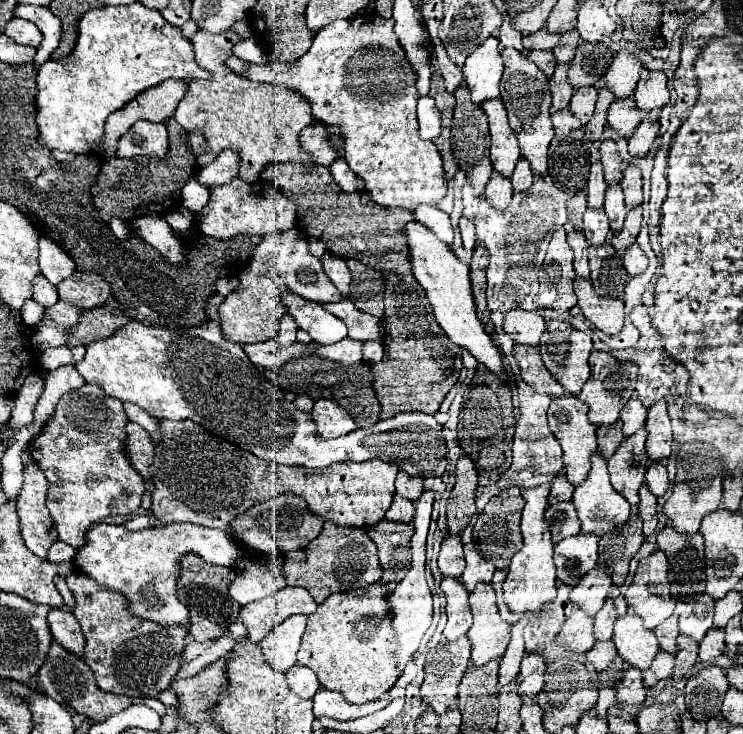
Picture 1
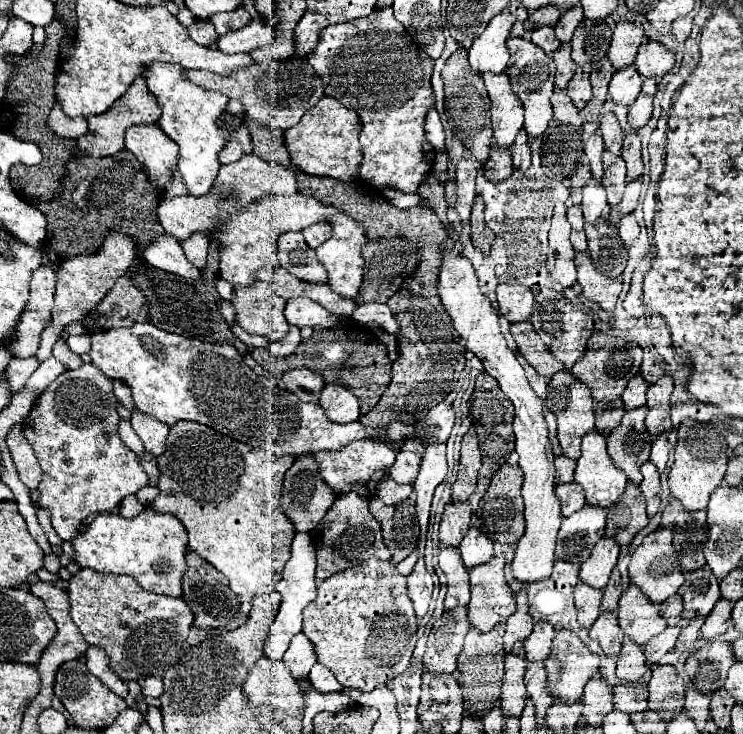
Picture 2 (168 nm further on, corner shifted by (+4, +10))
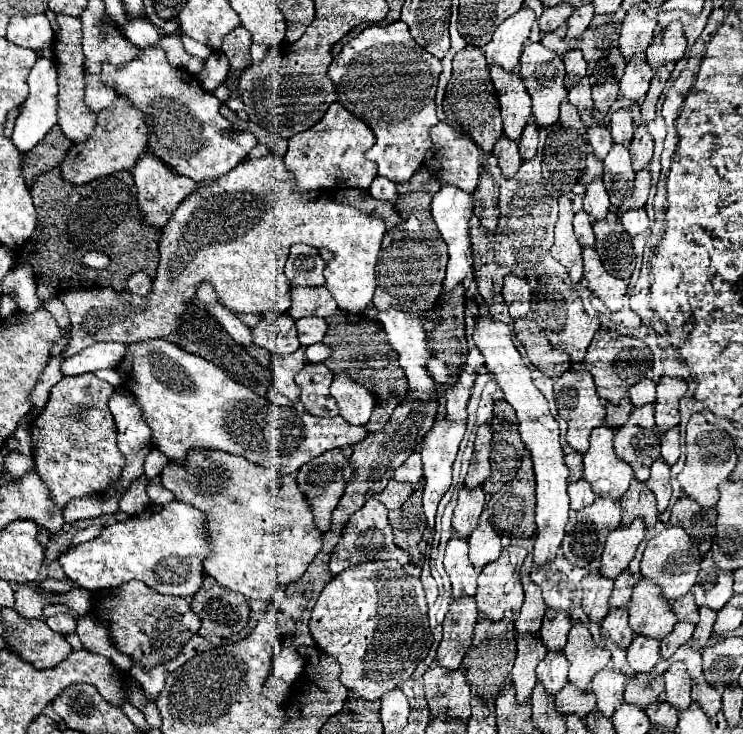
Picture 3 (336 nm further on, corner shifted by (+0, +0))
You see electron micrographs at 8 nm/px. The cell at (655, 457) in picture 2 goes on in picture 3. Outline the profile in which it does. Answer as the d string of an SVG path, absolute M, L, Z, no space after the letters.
M670 428L662 434L662 458L672 466L680 458L680 434L678 428Z

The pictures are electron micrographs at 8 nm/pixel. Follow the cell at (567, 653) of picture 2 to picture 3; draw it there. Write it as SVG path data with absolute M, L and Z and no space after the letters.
M576 622L570 630L568 644L564 648L566 660L570 662L570 674L568 680L574 682L580 690L588 690L594 674L608 664L610 652L604 648L598 648L592 640L592 634L586 624Z

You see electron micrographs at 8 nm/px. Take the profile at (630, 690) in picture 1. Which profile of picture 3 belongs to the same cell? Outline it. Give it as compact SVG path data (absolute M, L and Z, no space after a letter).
M636 636L626 652L628 652L628 664L636 672L650 672L660 660L660 640L648 636Z

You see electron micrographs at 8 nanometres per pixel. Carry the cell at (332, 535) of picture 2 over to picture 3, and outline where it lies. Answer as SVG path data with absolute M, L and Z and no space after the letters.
M370 498L348 520L346 530L344 530L344 534L342 534L334 554L330 558L330 572L332 572L332 576L336 576L342 570L346 570L346 566L372 562L372 560L398 560L400 564L408 564L410 562L410 556L392 542L392 526L388 524L388 510L376 498Z

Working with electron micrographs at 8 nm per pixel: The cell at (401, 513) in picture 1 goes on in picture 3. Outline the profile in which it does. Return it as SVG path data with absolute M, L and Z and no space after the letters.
M390 480L388 486L376 494L376 498L388 508L388 510L396 510L400 508L408 496L412 494L412 484L406 484L406 482L396 482L396 480Z

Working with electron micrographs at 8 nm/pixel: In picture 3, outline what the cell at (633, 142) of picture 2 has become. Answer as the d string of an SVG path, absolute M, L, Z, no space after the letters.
M638 126L630 144L630 152L632 152L632 166L634 170L642 170L648 166L648 162L652 160L652 152L654 152L654 140L648 132L646 126Z

